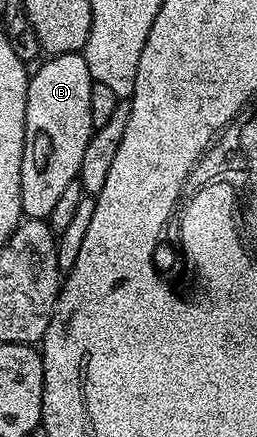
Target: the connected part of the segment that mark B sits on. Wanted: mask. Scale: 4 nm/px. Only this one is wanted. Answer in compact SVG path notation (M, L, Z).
M85 53L55 54L47 57L38 71L29 75L26 84L26 139L22 153L22 213L26 218L49 219L56 200L79 177L82 161L92 146L92 135L95 126L92 124L92 88L94 77L88 72Z

